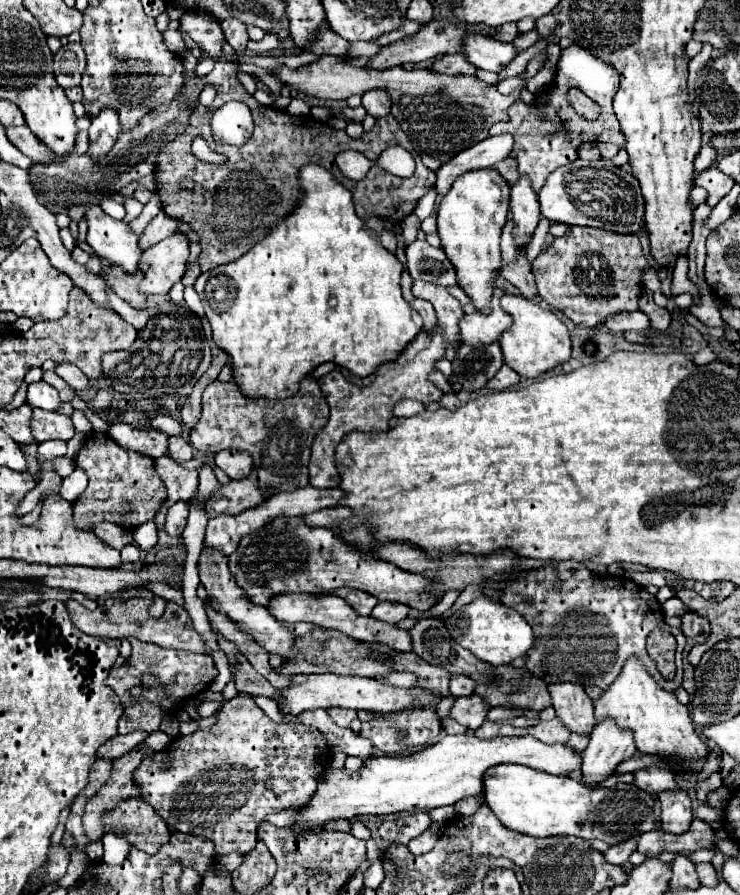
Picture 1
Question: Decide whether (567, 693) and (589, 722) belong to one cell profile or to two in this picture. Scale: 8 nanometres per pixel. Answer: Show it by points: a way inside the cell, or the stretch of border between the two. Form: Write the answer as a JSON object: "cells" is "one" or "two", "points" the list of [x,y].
{"cells":"one","points":[[582,711]]}

